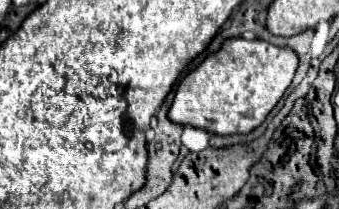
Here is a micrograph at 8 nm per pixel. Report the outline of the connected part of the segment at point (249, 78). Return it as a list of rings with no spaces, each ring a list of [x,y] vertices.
[[[232,37],[222,43],[222,47],[206,57],[194,71],[190,71],[176,89],[172,107],[168,111],[168,119],[180,125],[192,125],[206,129],[208,133],[216,135],[232,135],[232,133],[250,133],[256,129],[266,115],[276,107],[288,85],[292,83],[292,77],[298,69],[298,57],[288,47],[276,47],[262,39],[246,41],[242,37]]]

